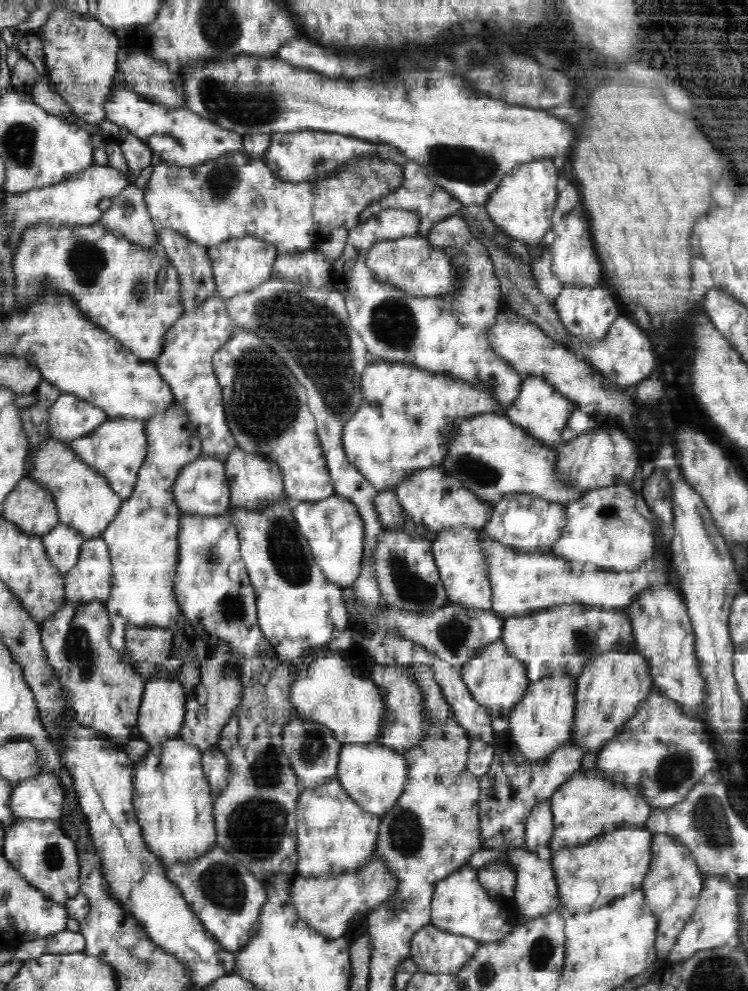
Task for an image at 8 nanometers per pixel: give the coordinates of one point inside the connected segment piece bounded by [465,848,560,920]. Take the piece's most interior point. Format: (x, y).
(536, 890)

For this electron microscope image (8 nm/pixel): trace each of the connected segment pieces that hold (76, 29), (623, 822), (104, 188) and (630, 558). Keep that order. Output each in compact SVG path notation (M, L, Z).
M65 2L58 10L52 10L46 23L34 33L42 41L48 77L54 89L78 115L78 118L73 115L59 117L86 130L88 135L101 136L99 126L106 119L104 101L112 90L118 67L117 54L121 47L118 36L99 20L90 17L88 20L88 16L67 9Z
M595 767L578 770L550 798L553 812L553 833L549 840L552 852L590 843L599 835L626 827L643 827L651 812L637 788L606 779Z
M96 165L95 167L87 168L82 175L76 175L71 179L53 184L39 189L32 189L21 193L6 193L4 204L2 204L2 226L5 227L5 244L9 250L14 252L18 250L19 244L22 242L23 235L26 234L24 230L30 226L44 223L44 225L52 228L74 228L74 226L88 226L103 220L103 212L100 211L98 204L104 198L113 199L118 196L122 190L127 186L127 180L124 173L109 165Z
M604 485L589 489L566 507L567 523L551 553L564 560L594 564L604 571L631 571L653 558L657 546L655 530L636 509L634 489L628 485Z

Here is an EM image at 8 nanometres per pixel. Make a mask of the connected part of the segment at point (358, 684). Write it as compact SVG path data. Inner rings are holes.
M326 650L324 656L296 666L296 680L289 685L289 704L294 706L299 718L323 724L343 744L374 743L382 728L382 717L385 715L385 704L382 703L381 692L368 677L368 669L362 662L346 662L340 654Z

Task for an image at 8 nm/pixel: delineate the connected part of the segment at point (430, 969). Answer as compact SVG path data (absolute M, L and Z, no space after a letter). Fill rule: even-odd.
M428 924L411 941L410 959L421 972L454 975L473 956L480 943L468 936L448 933Z

